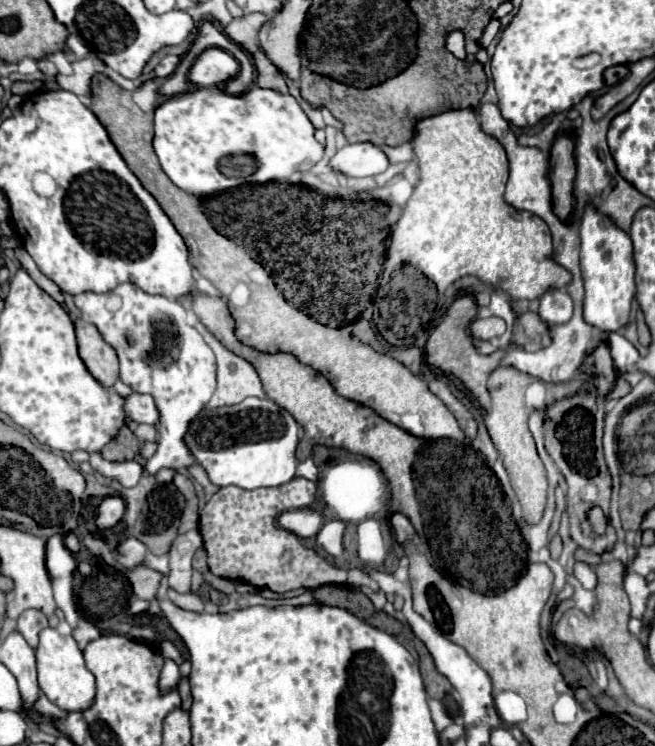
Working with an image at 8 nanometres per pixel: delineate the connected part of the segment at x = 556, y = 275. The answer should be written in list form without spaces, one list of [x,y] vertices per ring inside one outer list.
[[[473,107],[421,119],[415,125],[411,145],[421,169],[421,177],[403,209],[401,219],[397,221],[397,229],[393,227],[391,231],[391,244],[381,278],[383,283],[387,283],[403,263],[419,267],[437,285],[439,295],[443,295],[453,281],[465,275],[479,277],[491,287],[509,293],[511,299],[527,301],[537,299],[547,289],[563,289],[571,283],[573,277],[569,271],[565,271],[565,267],[559,263],[553,263],[553,239],[549,235],[549,225],[528,211],[517,211],[503,199],[509,177],[507,153],[495,137],[481,131]]]

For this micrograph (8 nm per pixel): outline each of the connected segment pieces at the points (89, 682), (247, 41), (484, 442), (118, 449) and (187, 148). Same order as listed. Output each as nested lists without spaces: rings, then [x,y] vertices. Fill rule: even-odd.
[[[47,627],[39,635],[39,645],[35,649],[37,655],[37,673],[41,691],[59,705],[63,711],[83,711],[91,705],[95,697],[95,677],[85,667],[83,653],[77,647],[77,641],[71,635],[63,635],[55,627]]]
[[[249,13],[243,15],[239,19],[233,19],[227,27],[225,33],[239,45],[243,45],[247,51],[255,51],[257,49],[257,33],[261,29],[261,25],[267,21],[269,17],[263,13]]]
[[[477,415],[477,421],[479,421],[479,433],[477,433],[477,437],[473,439],[473,447],[485,455],[485,459],[487,459],[490,465],[495,462],[497,449],[495,449],[495,445],[491,443],[491,439],[489,439],[489,435],[487,435],[487,429],[485,429],[485,425],[483,425],[483,421],[481,421],[481,415]]]
[[[125,425],[125,427],[121,429],[119,437],[117,437],[115,441],[111,441],[111,443],[101,451],[101,455],[103,455],[105,459],[109,459],[109,461],[129,461],[129,459],[133,457],[131,453],[137,451],[137,447],[131,445],[131,441],[137,441],[137,439],[135,439],[135,435],[129,431],[129,427]]]
[[[209,49],[209,51],[203,51],[203,53],[197,57],[195,65],[191,67],[191,83],[197,85],[197,89],[170,97],[163,105],[159,105],[159,107],[155,109],[155,119],[153,119],[153,123],[155,123],[155,137],[153,137],[153,149],[155,149],[155,155],[157,155],[157,159],[159,159],[159,163],[161,163],[163,171],[165,171],[165,175],[167,175],[177,187],[181,187],[181,189],[187,191],[187,193],[193,193],[193,195],[209,195],[209,193],[217,193],[217,191],[223,191],[223,189],[237,187],[237,185],[247,183],[247,181],[251,181],[251,183],[279,181],[279,179],[285,179],[285,177],[293,175],[295,171],[309,171],[309,169],[323,157],[323,153],[325,153],[323,145],[313,137],[315,127],[311,125],[309,117],[305,115],[303,107],[295,101],[295,97],[291,97],[291,95],[279,95],[279,93],[273,91],[273,89],[263,89],[263,87],[257,87],[257,85],[251,87],[249,91],[241,93],[241,95],[225,95],[217,85],[221,85],[221,83],[225,83],[227,79],[231,79],[231,77],[237,73],[237,67],[239,67],[237,59],[233,59],[233,55],[229,55],[227,51],[221,51],[221,49]],[[231,155],[251,155],[251,157],[253,157],[253,163],[227,163],[227,157],[231,157]]]

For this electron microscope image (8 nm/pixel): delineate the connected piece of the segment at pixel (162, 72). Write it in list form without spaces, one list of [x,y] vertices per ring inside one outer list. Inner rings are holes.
[[[167,55],[167,57],[163,57],[161,63],[155,67],[155,75],[157,75],[157,77],[169,77],[169,75],[175,71],[177,63],[179,63],[179,57],[177,57],[177,55]]]

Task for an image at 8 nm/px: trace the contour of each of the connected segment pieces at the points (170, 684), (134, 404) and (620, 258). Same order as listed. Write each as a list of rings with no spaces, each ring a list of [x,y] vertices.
[[[165,659],[165,665],[163,665],[163,671],[161,671],[161,679],[159,679],[159,689],[161,693],[169,691],[169,689],[175,689],[177,687],[177,681],[179,681],[179,667],[173,659]]]
[[[135,393],[125,399],[125,413],[137,423],[151,423],[157,427],[157,405],[153,403],[151,395]]]
[[[587,207],[579,227],[581,239],[581,271],[585,281],[585,321],[605,333],[619,331],[627,325],[631,313],[631,301],[635,295],[635,265],[633,245],[625,231],[617,229],[613,221],[593,207]]]

